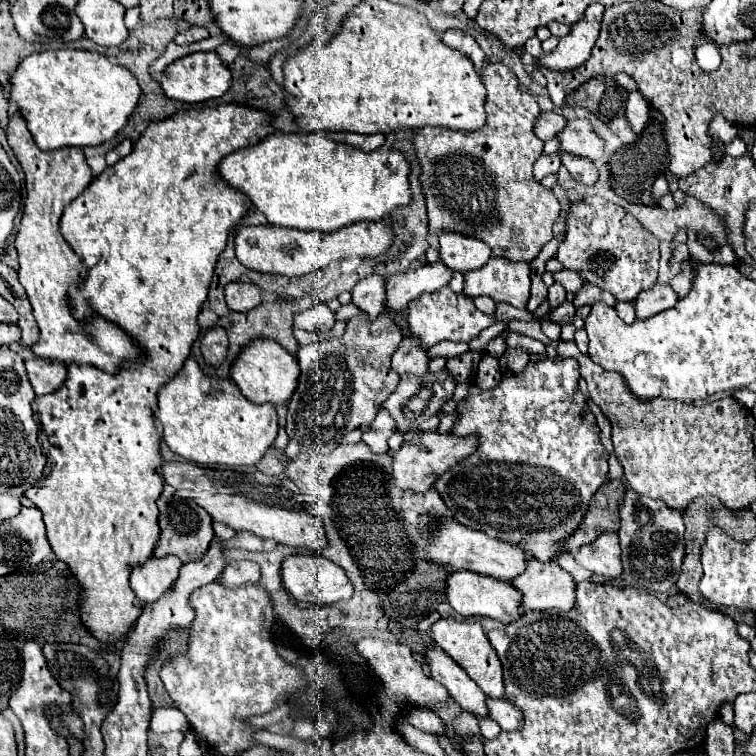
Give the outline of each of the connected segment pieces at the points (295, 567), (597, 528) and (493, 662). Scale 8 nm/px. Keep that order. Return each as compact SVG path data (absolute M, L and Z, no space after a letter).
M298 554L298 556L286 556L282 560L280 568L282 584L284 588L298 600L298 602L310 602L318 606L332 606L340 600L348 600L354 594L354 588L344 574L344 570L334 564L332 560L320 556L320 554Z
M622 480L606 482L590 500L590 506L584 514L580 526L568 536L568 540L560 542L562 552L576 552L580 546L590 544L596 536L604 532L616 532L620 526L618 518L618 502L620 502L620 484Z
M440 618L432 628L430 628L432 640L452 658L456 660L466 674L478 684L478 688L490 696L490 698L504 698L504 684L502 684L502 664L494 652L494 648L488 644L486 632L482 630L480 624L468 624L468 622L458 622L454 618Z

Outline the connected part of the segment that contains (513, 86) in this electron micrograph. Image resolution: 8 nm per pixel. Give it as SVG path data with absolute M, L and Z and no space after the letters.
M488 64L484 70L482 70L482 82L488 90L486 94L486 124L474 132L468 132L468 130L450 130L450 128L444 128L444 126L426 126L426 128L420 128L416 130L416 136L414 136L414 144L416 144L416 150L418 150L418 158L422 162L422 190L424 190L424 196L426 196L426 206L428 206L428 220L430 220L430 228L432 232L442 232L442 230L450 230L450 232L460 232L460 234L468 234L472 238L480 238L482 242L485 242L492 248L492 256L498 256L498 258L508 258L512 262L532 262L538 252L542 250L542 246L552 240L552 224L558 220L560 216L560 204L556 200L556 196L552 194L552 190L544 188L538 180L534 180L532 176L532 166L534 162L544 154L544 142L534 134L534 124L536 120L540 118L540 108L538 108L538 102L532 94L524 94L520 88L518 88L518 80L516 76L512 74L512 70L504 64Z

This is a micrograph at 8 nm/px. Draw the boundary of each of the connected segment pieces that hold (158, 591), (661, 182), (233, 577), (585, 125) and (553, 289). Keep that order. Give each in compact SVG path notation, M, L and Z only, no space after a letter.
M166 556L164 560L152 558L148 564L136 566L130 576L130 586L144 604L158 602L168 590L174 588L180 576L182 562L176 556Z
M658 176L656 182L652 184L652 198L654 200L660 200L664 194L668 194L670 188L668 188L668 178L666 176Z
M252 560L228 562L220 576L220 582L230 588L238 588L242 584L250 584L250 582L258 582L258 580L260 580L260 566Z
M568 120L568 126L558 134L560 150L598 160L604 152L606 142L594 132L588 120Z
M552 284L548 288L548 302L550 302L550 310L558 308L558 304L562 304L566 300L566 290L560 286L560 284Z

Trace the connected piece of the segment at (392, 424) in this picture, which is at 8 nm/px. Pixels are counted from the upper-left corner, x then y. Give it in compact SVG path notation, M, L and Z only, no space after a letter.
M382 408L382 410L376 414L370 430L362 434L362 440L364 440L374 452L388 452L388 438L390 438L394 432L396 432L396 420Z

